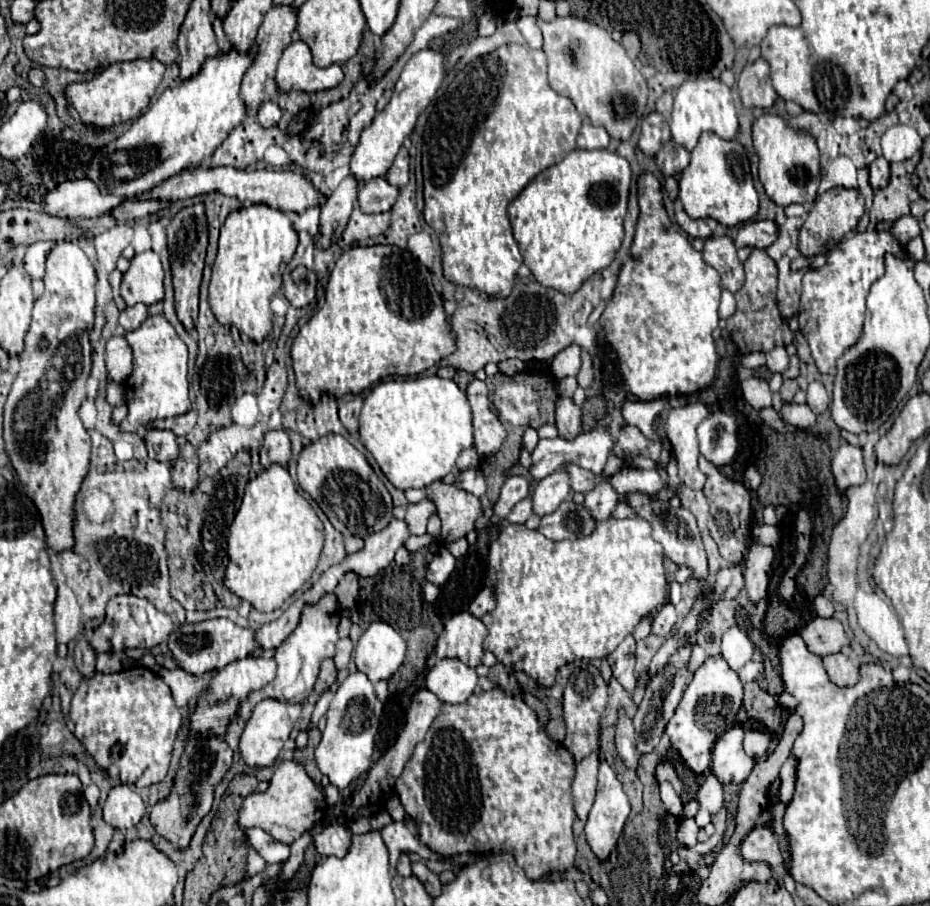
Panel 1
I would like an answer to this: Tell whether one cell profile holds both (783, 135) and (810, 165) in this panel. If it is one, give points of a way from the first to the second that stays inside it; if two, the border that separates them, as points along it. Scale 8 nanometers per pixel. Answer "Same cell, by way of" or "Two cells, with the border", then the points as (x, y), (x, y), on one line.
Same cell, by way of (799, 148)

